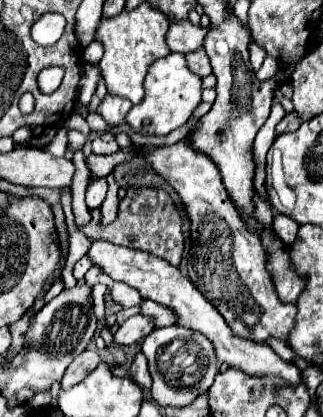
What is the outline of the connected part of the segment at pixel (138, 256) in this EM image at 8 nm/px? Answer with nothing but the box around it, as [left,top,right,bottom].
[86,241,302,387]

